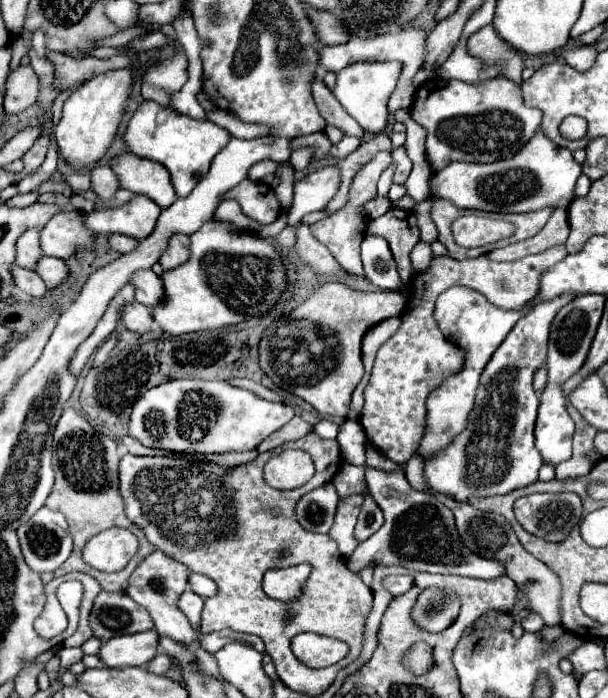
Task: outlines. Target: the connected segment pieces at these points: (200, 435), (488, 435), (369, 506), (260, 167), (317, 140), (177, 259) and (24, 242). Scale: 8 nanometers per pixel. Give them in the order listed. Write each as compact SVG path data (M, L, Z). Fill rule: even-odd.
M169 380L147 390L133 406L129 436L149 448L171 452L227 452L257 448L269 434L295 416L283 402L269 402L229 382Z
M573 296L541 302L523 316L503 344L487 362L475 396L475 406L467 418L465 430L439 454L425 458L423 476L431 490L451 496L459 502L469 498L485 498L509 494L537 480L543 464L533 442L533 426L537 418L539 398L533 390L533 374L547 358L549 326L557 310L571 302Z
M363 492L363 506L359 512L359 520L355 526L355 538L359 542L367 540L371 534L375 534L383 526L383 514L381 508L375 504L369 492Z
M263 160L263 162L257 162L257 164L251 166L249 178L255 180L255 182L259 182L263 176L275 174L275 170L277 170L277 162L267 162L267 160Z
M315 132L315 134L307 134L307 136L299 136L291 140L291 150L299 150L303 146L313 148L313 158L311 162L319 162L319 160L327 160L329 158L329 150L331 150L331 142L327 138L325 132Z
M173 234L167 242L167 248L159 256L159 264L163 266L163 270L171 270L183 264L187 258L189 258L189 236Z
M29 228L19 240L17 240L17 256L15 256L15 264L23 266L23 268L33 268L35 262L43 256L43 252L39 250L39 230Z

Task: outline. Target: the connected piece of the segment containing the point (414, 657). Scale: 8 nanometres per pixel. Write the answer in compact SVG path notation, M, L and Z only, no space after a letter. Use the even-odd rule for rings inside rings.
M419 642L419 644L415 644L415 646L405 654L403 662L405 662L405 666L407 666L409 670L421 674L421 672L425 672L425 670L429 670L429 668L433 666L434 660L431 650L429 650L423 642Z

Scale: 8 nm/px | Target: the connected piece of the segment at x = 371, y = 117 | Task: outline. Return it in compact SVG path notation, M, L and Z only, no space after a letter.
M399 62L351 64L351 66L343 68L341 72L337 72L337 82L335 82L333 94L341 102L341 106L361 124L363 130L377 134L387 126L387 100L397 86L401 70L403 70L403 64L399 64Z

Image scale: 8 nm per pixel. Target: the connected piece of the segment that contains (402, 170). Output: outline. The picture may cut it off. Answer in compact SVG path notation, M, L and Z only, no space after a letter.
M395 148L393 150L393 164L395 164L395 174L393 174L393 184L405 184L411 172L411 160L405 152L405 148Z

